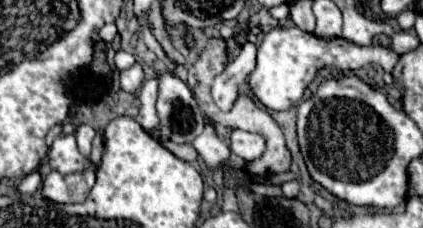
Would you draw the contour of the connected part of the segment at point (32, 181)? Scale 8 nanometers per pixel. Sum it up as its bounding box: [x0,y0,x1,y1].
[18,172,42,194]

